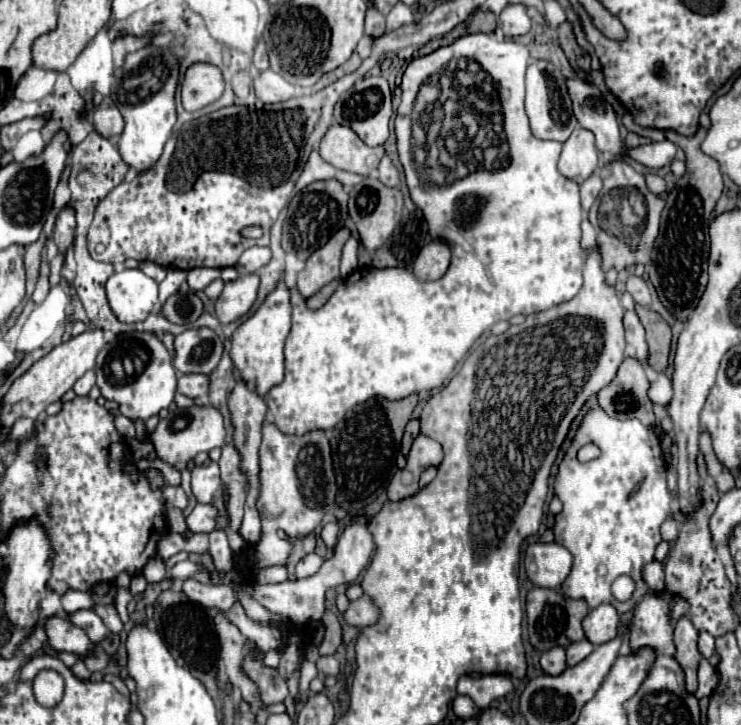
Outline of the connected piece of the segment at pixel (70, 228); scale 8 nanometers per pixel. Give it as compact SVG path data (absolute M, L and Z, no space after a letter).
M71 207L61 211L57 225L55 225L53 241L55 241L59 253L67 253L67 249L73 245L73 241L75 241L75 213Z

